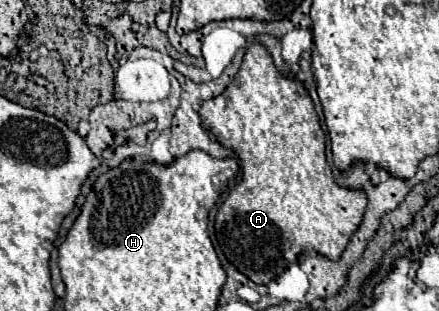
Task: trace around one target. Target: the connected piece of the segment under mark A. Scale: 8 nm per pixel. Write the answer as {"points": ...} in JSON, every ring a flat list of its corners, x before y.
{"points":[[251,44,245,52,245,58,241,62,241,68,239,72,235,74,233,82,225,88,223,94,207,100,201,104,201,110,199,110,199,116,201,116,201,122,207,126,207,130,229,150,233,150,241,162,241,170,243,170,243,178,239,182,237,188,233,188,227,196,227,200,219,206,217,210,217,216,215,216,215,234,217,234,217,240,219,240,219,246,225,254,225,258,241,272,245,274,251,282,255,284,263,284,267,286,271,280,275,280,283,270,287,270,291,264,297,262,297,258,303,254,303,252,317,252,329,260,339,260,341,254,345,252,347,244,351,242,351,236,355,234,355,230,359,228,361,224,361,218,363,218,363,210,365,210,365,194,359,192,359,190,345,190,345,188,339,188,335,182,333,182,333,174,331,170,327,168,327,160,325,160,325,134,321,130,321,124,319,124,319,116,315,112,315,106,305,90,305,86,293,78,293,76,281,76,277,70,275,70,275,64,273,64,273,58,271,54,261,46,261,44]]}

